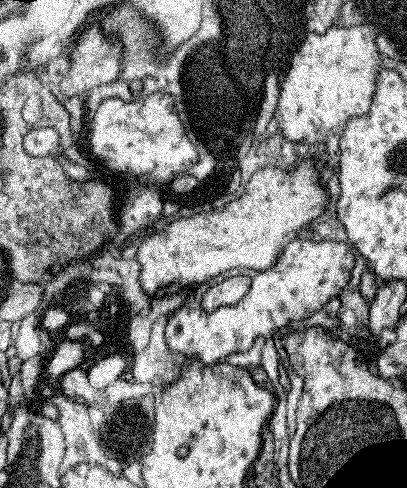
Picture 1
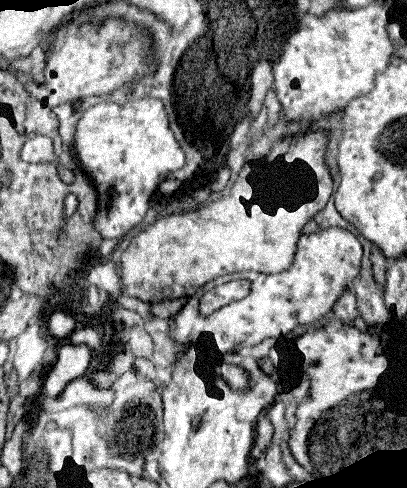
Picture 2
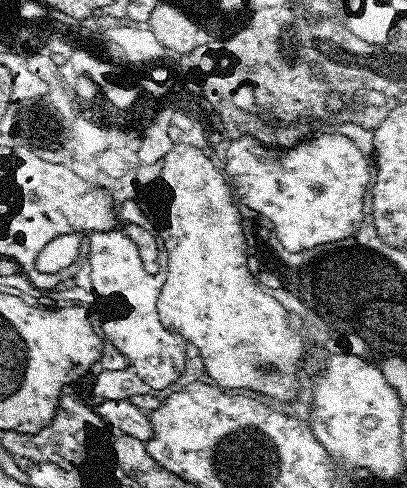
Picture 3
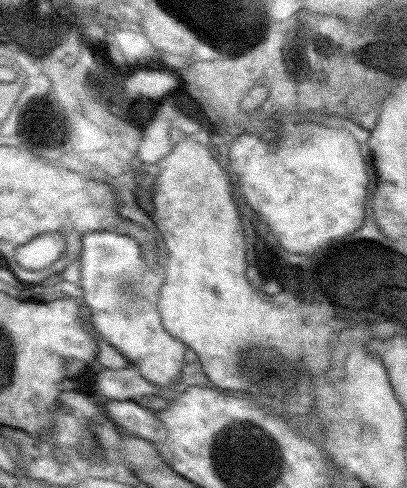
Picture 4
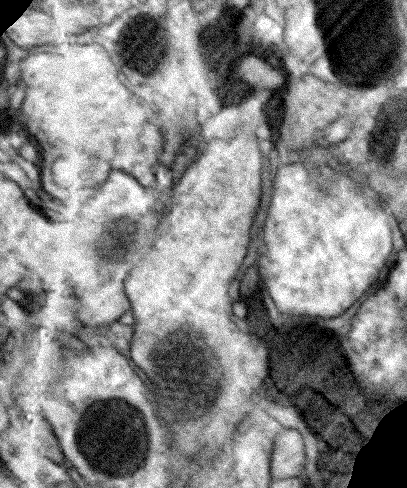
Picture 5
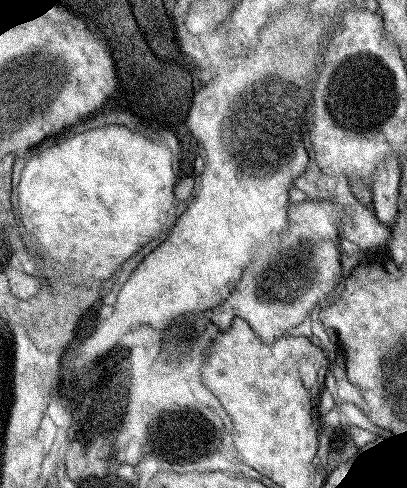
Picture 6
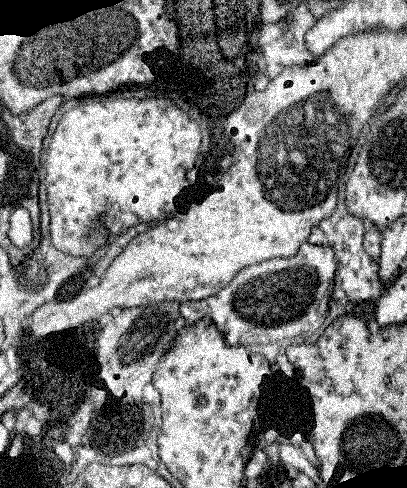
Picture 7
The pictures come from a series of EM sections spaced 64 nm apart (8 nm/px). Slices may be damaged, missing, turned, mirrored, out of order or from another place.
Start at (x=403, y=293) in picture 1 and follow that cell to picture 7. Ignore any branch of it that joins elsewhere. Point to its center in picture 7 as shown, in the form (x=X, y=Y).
(x=396, y=244)

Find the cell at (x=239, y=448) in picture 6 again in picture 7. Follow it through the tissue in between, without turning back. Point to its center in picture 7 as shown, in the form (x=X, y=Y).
(x=214, y=397)

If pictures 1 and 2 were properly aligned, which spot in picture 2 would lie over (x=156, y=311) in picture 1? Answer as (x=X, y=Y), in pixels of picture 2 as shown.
(x=151, y=312)

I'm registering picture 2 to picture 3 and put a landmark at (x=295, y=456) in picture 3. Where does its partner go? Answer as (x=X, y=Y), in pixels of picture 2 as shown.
(x=394, y=100)

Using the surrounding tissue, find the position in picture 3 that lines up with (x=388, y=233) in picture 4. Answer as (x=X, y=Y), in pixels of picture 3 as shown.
(x=384, y=239)

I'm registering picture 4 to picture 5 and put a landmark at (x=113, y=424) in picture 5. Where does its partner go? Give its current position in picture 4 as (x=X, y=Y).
(x=238, y=446)

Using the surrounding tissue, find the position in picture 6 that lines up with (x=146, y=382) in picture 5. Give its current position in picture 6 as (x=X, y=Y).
(x=305, y=131)

